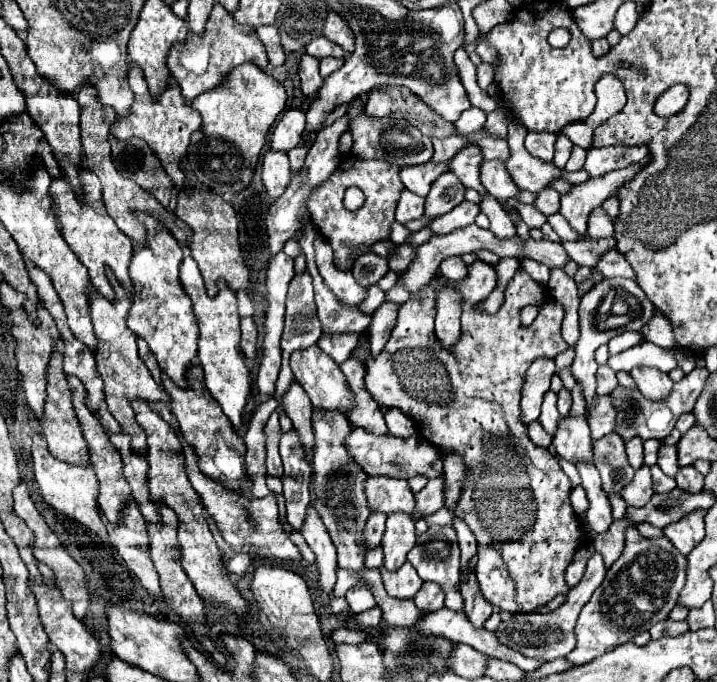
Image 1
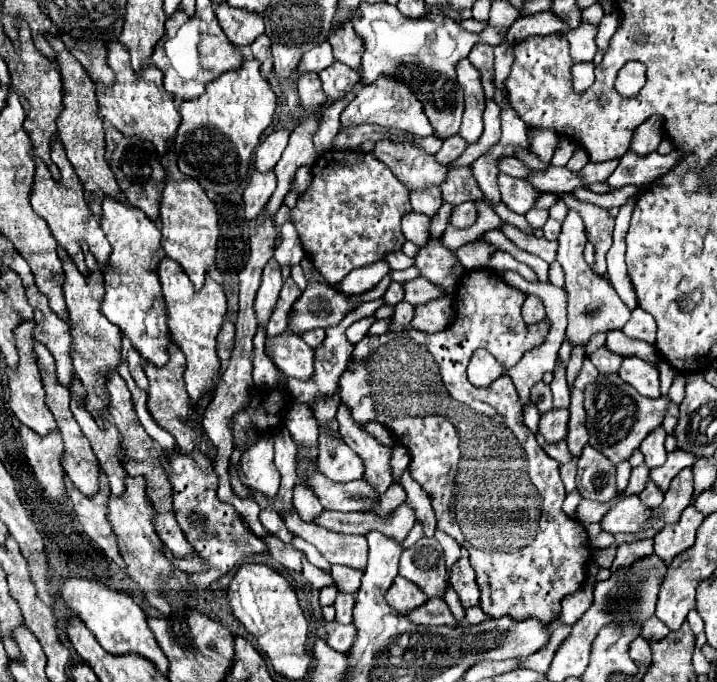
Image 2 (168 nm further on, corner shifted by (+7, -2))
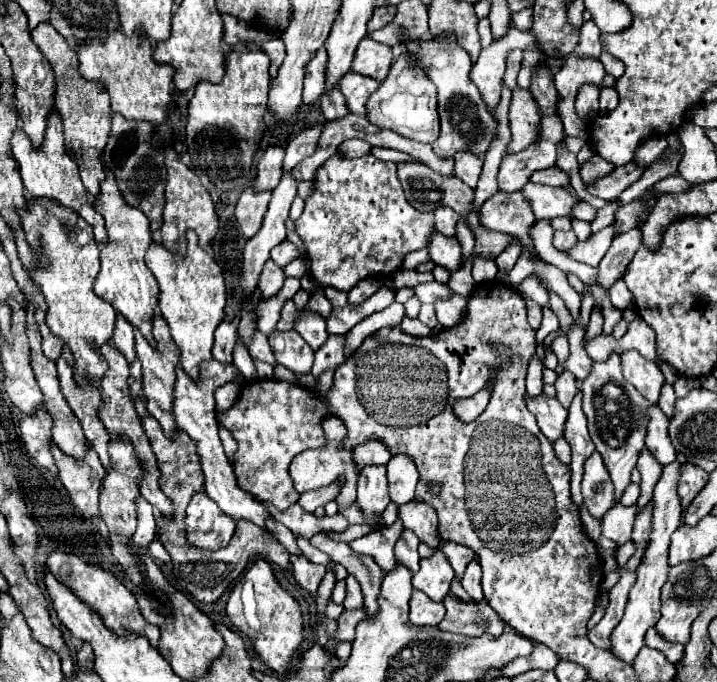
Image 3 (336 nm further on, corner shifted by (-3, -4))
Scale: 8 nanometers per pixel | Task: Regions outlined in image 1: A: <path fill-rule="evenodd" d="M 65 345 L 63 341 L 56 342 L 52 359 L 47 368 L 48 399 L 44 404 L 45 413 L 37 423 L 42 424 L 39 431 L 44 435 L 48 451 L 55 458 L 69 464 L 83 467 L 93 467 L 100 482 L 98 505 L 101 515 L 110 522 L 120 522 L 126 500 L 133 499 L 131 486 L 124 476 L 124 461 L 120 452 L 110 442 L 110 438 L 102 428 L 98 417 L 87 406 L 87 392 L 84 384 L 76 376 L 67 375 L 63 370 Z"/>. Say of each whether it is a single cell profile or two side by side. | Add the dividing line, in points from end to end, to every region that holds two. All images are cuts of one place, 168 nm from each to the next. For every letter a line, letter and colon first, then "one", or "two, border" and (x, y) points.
A: two, border (67, 375), (66, 379), (71, 392), (72, 408), (80, 424), (92, 466)

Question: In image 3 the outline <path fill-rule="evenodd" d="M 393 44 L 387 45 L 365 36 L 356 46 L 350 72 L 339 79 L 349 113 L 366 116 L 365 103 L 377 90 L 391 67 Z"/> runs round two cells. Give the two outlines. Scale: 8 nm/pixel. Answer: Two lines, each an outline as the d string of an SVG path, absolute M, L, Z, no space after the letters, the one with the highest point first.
M365 36L356 46L350 71L382 82L391 67L393 44L387 45Z
M353 71L345 73L338 82L338 88L345 97L349 113L358 116L366 116L365 103L379 85L380 83L375 81L374 78L368 78L363 76L363 74L356 74Z

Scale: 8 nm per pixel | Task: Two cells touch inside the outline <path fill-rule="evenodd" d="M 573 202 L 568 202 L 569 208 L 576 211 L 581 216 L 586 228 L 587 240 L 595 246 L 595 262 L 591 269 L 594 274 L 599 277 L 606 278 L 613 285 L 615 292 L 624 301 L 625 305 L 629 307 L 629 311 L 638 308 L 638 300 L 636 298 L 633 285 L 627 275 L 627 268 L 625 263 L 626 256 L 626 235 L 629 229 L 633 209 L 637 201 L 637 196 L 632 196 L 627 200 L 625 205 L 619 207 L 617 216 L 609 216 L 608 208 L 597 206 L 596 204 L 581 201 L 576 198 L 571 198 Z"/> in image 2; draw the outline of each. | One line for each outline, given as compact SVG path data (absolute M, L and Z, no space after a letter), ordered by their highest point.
M632 196L625 205L619 207L619 213L615 217L612 246L606 255L607 272L605 278L613 285L617 295L629 307L629 311L638 308L638 300L630 278L627 275L625 263L626 235L636 201L637 196Z
M571 198L569 208L581 216L586 228L587 240L595 246L595 262L591 269L594 274L605 278L607 272L606 255L612 246L615 218L609 216L608 208Z

